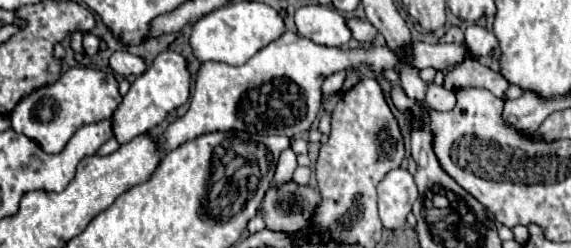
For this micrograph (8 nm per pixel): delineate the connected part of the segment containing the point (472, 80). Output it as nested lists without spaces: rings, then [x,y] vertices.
[[[467,57],[459,65],[455,65],[453,71],[445,73],[443,87],[451,89],[451,91],[465,89],[465,87],[479,87],[479,89],[491,91],[497,97],[503,97],[507,87],[509,87],[509,83],[497,71],[481,65],[473,57]]]

